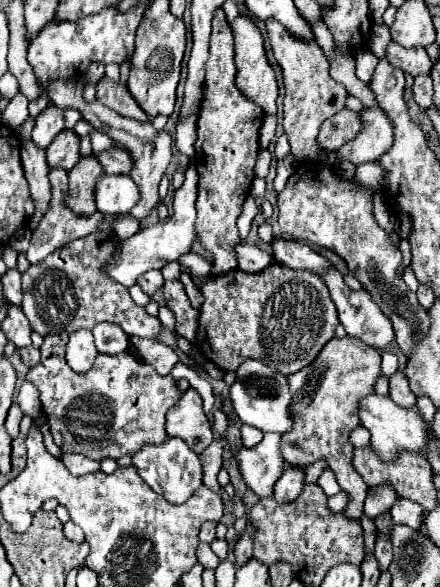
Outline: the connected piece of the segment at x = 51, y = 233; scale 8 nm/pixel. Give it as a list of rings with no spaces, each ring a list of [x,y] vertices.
[[[53,169],[49,173],[49,181],[51,181],[51,187],[53,187],[53,201],[51,201],[51,207],[49,211],[45,213],[45,217],[41,219],[39,227],[33,231],[33,237],[31,237],[31,247],[27,249],[27,259],[31,265],[43,261],[47,255],[51,255],[51,251],[57,251],[59,247],[67,245],[69,241],[75,241],[75,239],[81,239],[89,233],[95,233],[99,231],[99,223],[103,221],[103,215],[101,213],[95,213],[91,217],[77,217],[75,213],[71,213],[65,205],[63,205],[63,199],[67,195],[67,171],[63,169]]]

